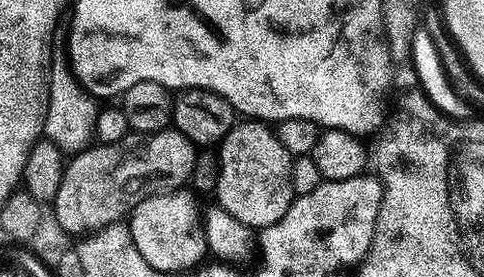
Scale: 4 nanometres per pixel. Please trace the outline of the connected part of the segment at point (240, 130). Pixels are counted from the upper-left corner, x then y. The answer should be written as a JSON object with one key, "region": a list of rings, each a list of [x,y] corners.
{"region":[[[259,120],[240,121],[218,143],[217,153],[219,179],[214,197],[218,205],[229,212],[229,216],[237,216],[241,224],[252,228],[277,224],[277,220],[285,216],[296,193],[291,183],[293,156],[281,144],[272,127]]]}

